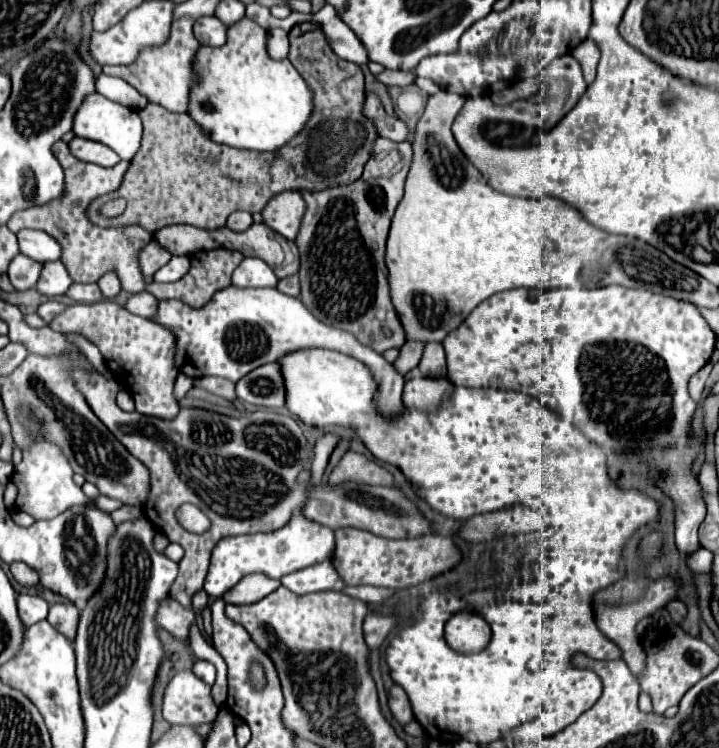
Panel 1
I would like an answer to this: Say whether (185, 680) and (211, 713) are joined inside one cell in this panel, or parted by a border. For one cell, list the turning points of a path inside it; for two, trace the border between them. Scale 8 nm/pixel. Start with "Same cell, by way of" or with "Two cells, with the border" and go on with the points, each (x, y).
Same cell, by way of (194, 701), (207, 706)

